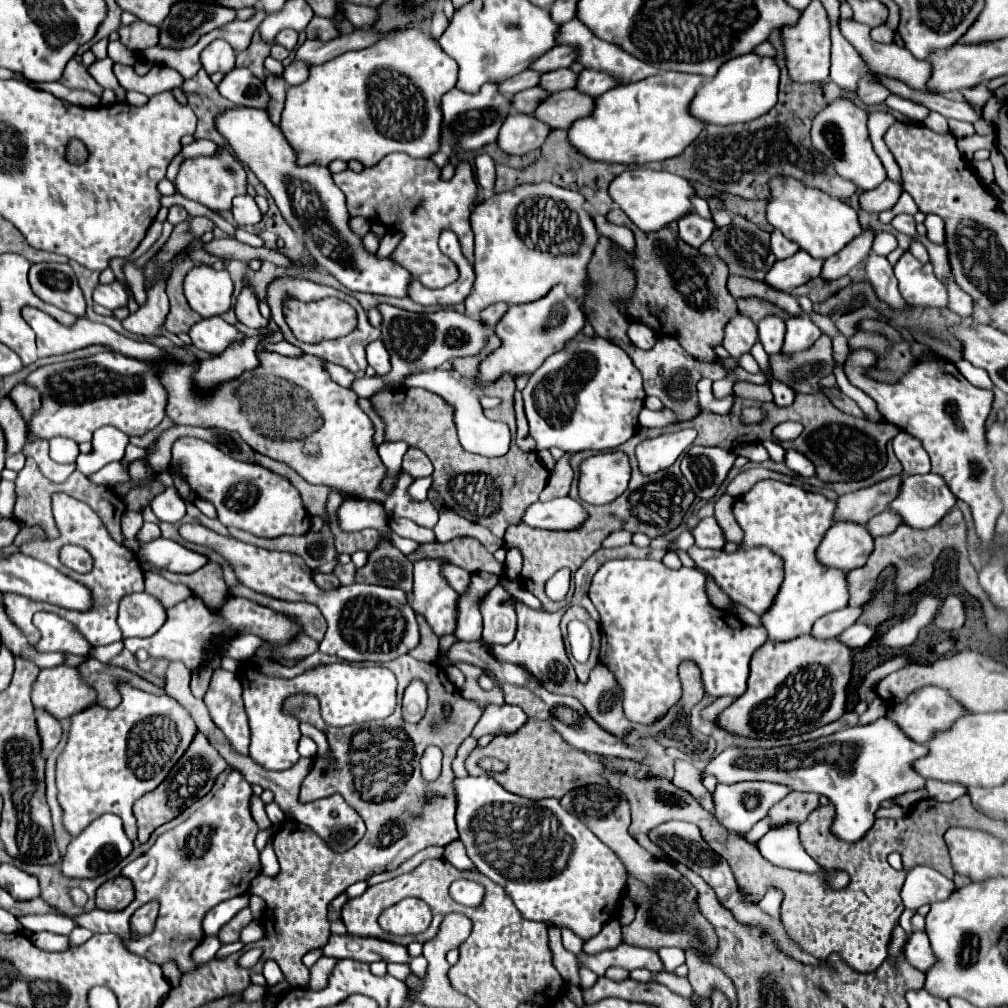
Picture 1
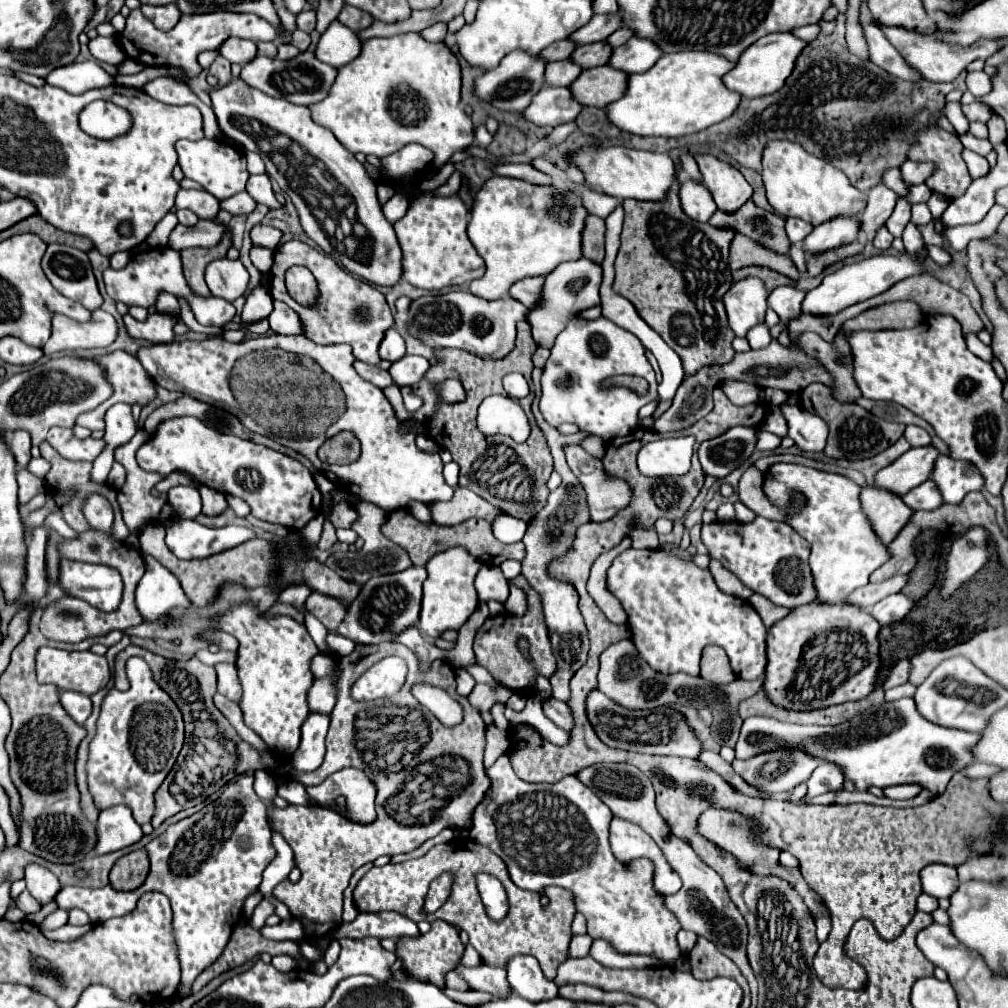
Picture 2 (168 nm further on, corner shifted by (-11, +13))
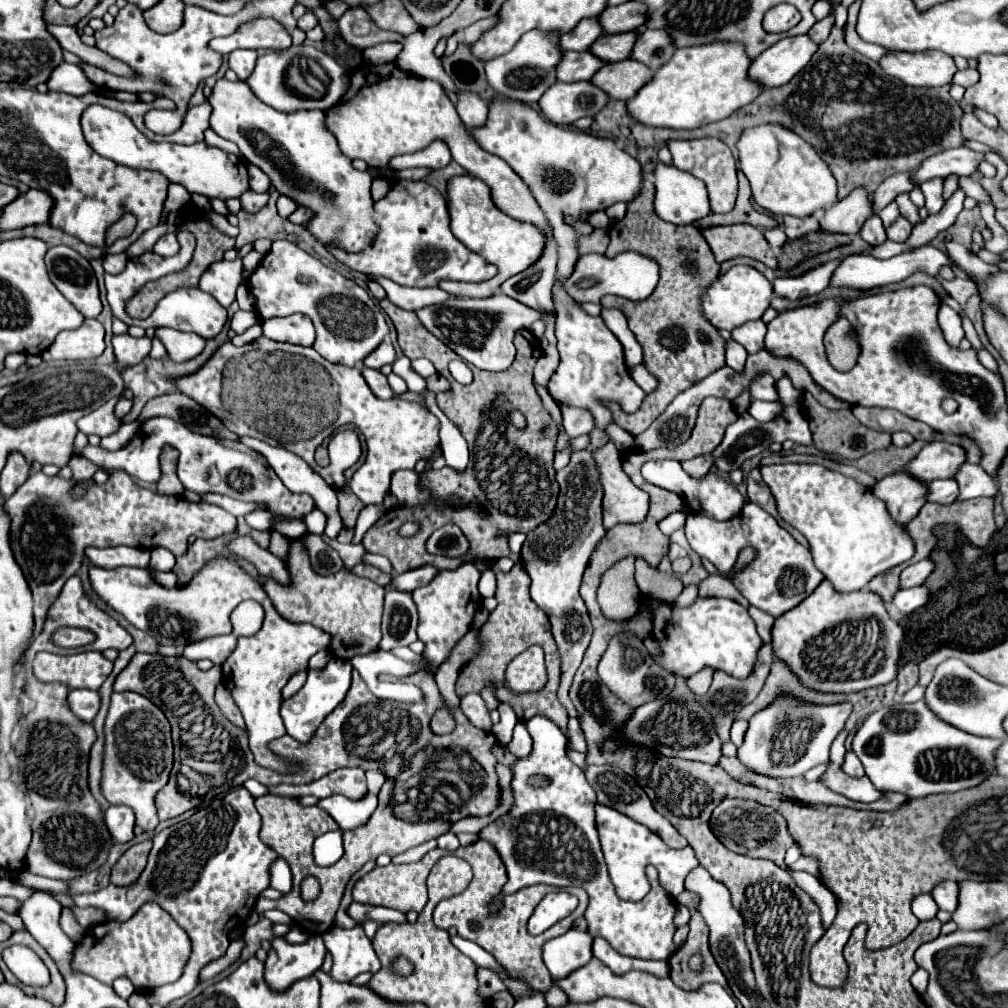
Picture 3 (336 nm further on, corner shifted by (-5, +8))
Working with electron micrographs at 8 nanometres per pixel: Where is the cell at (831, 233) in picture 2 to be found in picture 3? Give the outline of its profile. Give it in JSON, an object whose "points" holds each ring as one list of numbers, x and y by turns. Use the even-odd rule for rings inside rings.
{"points":[[861,187,855,189,847,199,835,203,825,211,825,217,819,221,821,231,839,233,839,235,855,235,861,231,861,223,873,215,871,209,871,191]]}

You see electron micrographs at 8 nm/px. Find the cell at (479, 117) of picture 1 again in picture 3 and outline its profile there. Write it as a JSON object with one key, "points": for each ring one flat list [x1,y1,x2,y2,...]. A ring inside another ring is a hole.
{"points":[[529,31,517,41,517,45,509,53,487,61,485,63,487,83,491,85,495,95,503,99,521,101,527,105,537,103,541,95,555,83,555,65,561,59,561,51,557,43,559,43,557,33,545,35,543,31]]}

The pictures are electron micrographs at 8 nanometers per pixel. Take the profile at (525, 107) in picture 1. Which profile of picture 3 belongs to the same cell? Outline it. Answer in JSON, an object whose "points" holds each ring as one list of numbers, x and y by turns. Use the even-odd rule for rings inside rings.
{"points":[[589,51,563,53,561,63,557,63,557,81,563,81,563,83,589,81,601,65,603,61,593,57]]}

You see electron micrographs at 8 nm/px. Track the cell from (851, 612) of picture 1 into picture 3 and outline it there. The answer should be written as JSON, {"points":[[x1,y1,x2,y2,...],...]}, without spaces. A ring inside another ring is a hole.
{"points":[[923,559,915,565,909,565,907,569,903,569,903,573,899,577,899,589,909,589,909,587,921,585,931,571,933,571,933,561,931,559]]}

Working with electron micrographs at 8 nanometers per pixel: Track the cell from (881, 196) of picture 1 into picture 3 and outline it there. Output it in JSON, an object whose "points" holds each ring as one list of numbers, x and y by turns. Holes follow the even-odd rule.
{"points":[[957,147,957,149,947,149,937,155,931,155,917,167,911,175,911,181,915,185,921,185,923,181,935,179,935,177,947,177,951,173,955,175,973,175,977,165,983,161,983,153,975,153,967,147]]}

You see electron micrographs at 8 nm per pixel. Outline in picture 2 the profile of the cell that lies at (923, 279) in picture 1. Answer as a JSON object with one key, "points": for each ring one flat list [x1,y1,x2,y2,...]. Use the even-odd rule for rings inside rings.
{"points":[[909,222,905,226,905,230,903,230,903,242,905,242,905,250,907,252,915,252,915,250,921,250,925,246,923,244,923,236,921,236,919,228,913,222]]}

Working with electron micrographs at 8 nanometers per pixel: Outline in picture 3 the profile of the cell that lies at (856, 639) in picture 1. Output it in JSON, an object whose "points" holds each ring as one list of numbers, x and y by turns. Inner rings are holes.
{"points":[[919,585,919,587,905,589,905,591,897,591,897,593,893,595,891,607,893,607,899,615,907,617,907,615,911,615,915,609,919,609,921,605,925,605,927,599,929,599,929,591,927,591,923,585]]}

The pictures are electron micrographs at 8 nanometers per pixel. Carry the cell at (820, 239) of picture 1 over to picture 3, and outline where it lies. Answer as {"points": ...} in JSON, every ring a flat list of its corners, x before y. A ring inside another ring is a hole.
{"points":[[759,125,747,129,739,143,739,169,747,175,753,199,775,217,805,217,819,209,829,209,837,199,837,181,815,149,793,131,781,125]]}

